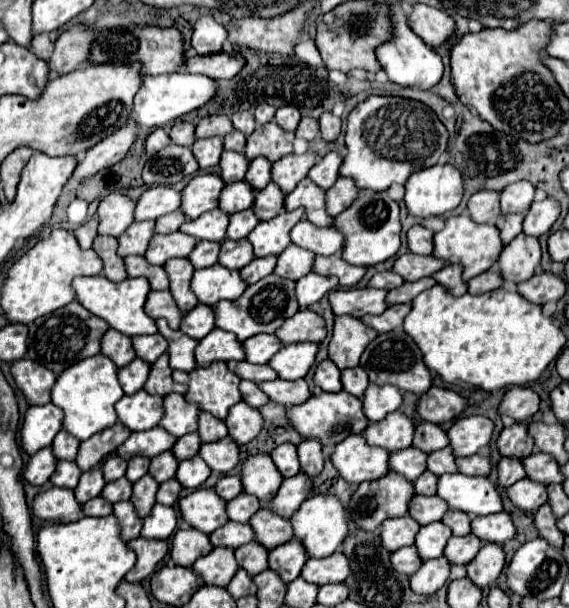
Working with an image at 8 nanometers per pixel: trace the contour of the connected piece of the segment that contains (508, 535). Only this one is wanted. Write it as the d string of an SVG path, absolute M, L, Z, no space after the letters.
M507 512L473 518L473 534L483 542L503 544L517 534L517 528Z

